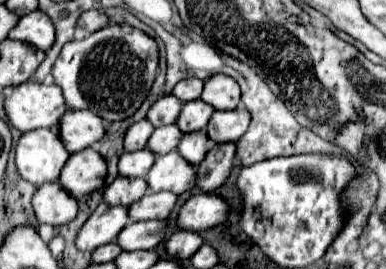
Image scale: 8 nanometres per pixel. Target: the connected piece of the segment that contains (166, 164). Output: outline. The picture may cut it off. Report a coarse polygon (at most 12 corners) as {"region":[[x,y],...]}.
{"region":[[179,151],[155,159],[151,191],[181,195],[195,189],[197,167]]}

